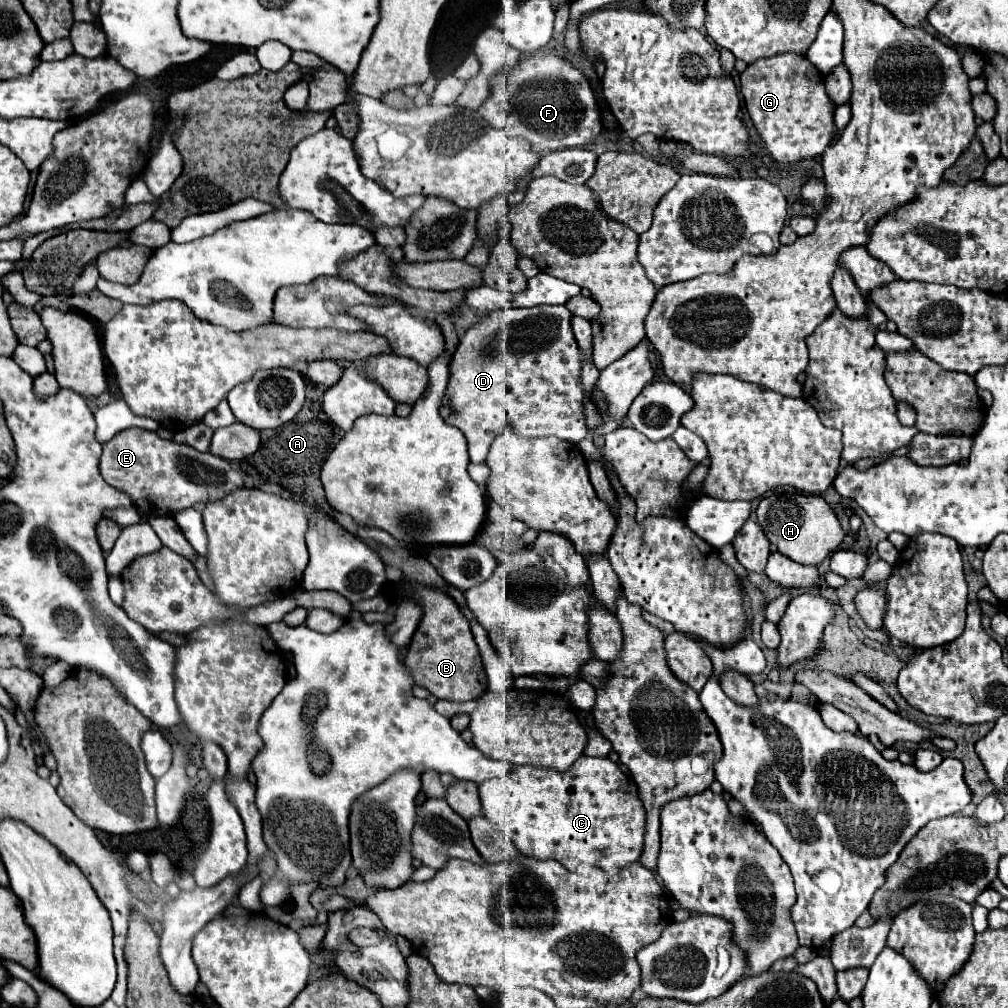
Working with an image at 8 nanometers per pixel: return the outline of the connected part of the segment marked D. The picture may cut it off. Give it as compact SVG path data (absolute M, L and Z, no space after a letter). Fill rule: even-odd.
M534 306L534 308L512 308L512 310L494 310L490 314L480 314L478 322L472 324L466 334L462 336L454 358L450 362L450 380L448 380L448 388L446 388L446 404L452 408L450 418L446 420L450 426L456 426L462 430L462 434L468 440L468 456L474 464L484 464L486 456L488 456L488 448L494 442L496 436L500 436L506 428L506 424L510 428L514 428L514 432L518 432L520 436L526 438L542 438L542 436L558 436L560 440L568 440L568 442L580 442L582 438L586 438L586 416L582 416L582 350L578 350L576 338L572 334L570 328L570 310L566 306Z

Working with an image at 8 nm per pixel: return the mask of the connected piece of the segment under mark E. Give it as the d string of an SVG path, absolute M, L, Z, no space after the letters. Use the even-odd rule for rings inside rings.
M140 428L120 432L104 446L100 472L110 486L126 492L144 516L168 516L200 502L220 500L242 488L242 472L234 470L224 458L162 440L156 432Z

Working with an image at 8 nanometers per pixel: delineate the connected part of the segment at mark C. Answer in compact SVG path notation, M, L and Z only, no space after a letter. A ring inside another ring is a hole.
M580 756L566 772L514 766L508 776L482 782L478 786L478 794L482 802L482 814L494 824L494 830L516 844L520 854L536 856L536 860L558 860L570 872L574 872L578 864L592 864L610 874L626 870L642 856L646 810L642 808L632 784L626 780L626 774L610 758Z

